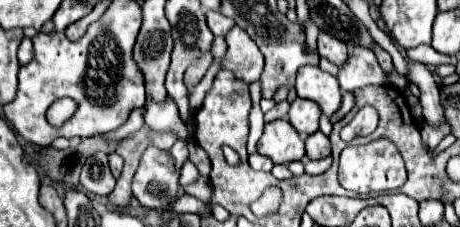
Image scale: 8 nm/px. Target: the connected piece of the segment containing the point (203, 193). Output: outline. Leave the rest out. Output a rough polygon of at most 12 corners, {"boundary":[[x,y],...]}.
{"boundary":[[200,174],[194,184],[184,186],[184,192],[204,200],[212,188],[208,178]]}

